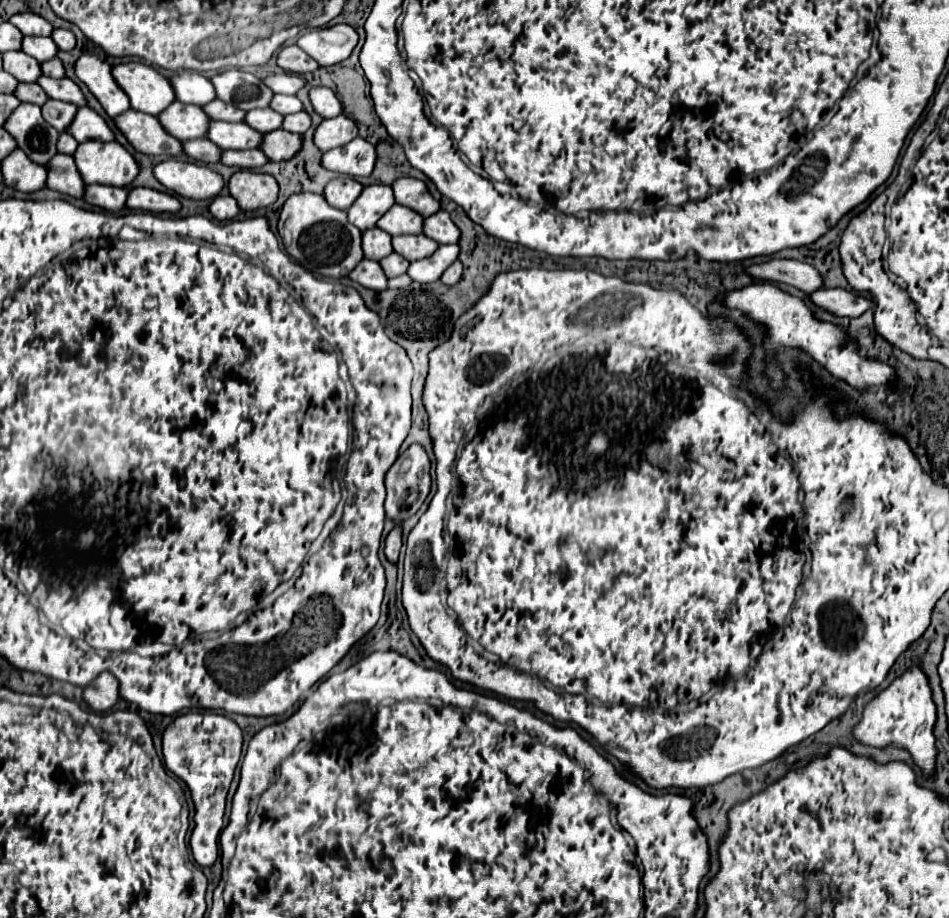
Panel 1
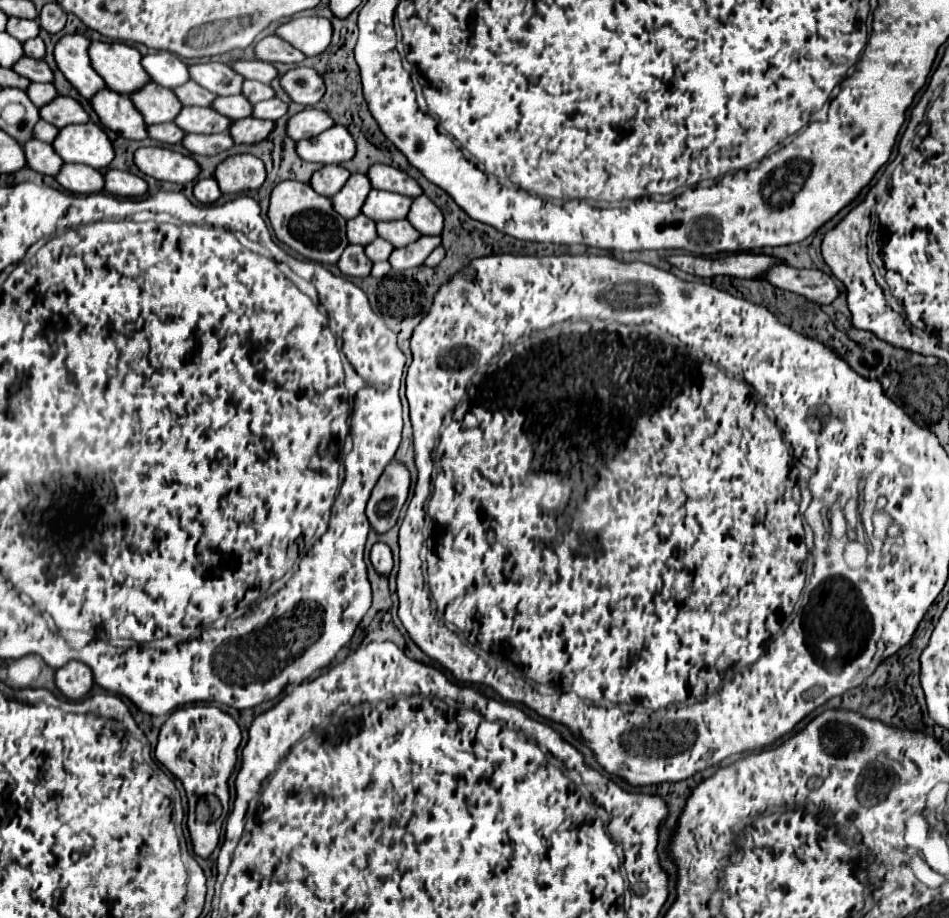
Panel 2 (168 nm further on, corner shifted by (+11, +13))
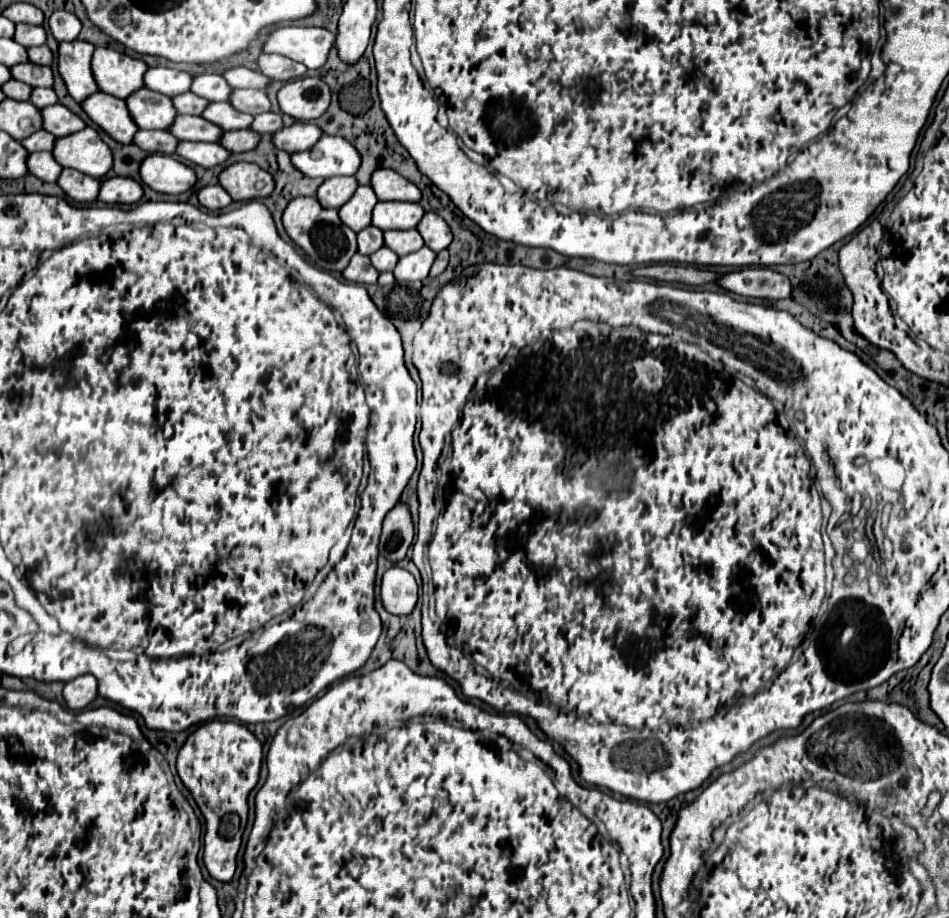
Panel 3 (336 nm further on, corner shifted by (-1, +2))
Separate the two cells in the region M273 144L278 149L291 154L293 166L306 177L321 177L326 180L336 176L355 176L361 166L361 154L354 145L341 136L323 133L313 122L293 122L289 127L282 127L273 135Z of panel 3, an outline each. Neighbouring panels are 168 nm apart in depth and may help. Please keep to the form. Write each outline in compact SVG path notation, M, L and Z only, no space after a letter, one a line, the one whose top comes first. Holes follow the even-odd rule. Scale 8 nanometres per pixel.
M293 122L273 135L273 144L288 154L308 151L323 138L323 130L313 122Z
M323 134L308 151L291 154L293 166L306 177L326 180L336 176L355 176L361 166L361 154L341 136Z

